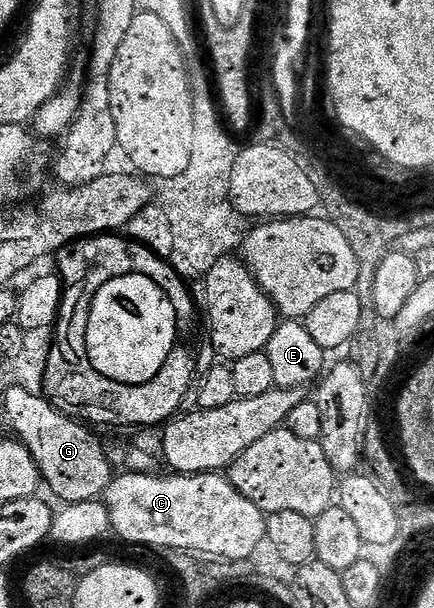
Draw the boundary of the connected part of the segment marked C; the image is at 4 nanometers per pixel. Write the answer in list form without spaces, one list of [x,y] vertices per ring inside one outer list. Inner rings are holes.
[[[120,472],[113,477],[110,485],[105,488],[102,495],[102,501],[106,509],[109,510],[109,524],[111,526],[111,533],[120,537],[124,542],[133,542],[136,546],[164,546],[165,551],[179,550],[195,552],[200,556],[207,556],[212,560],[227,560],[235,564],[240,564],[243,558],[251,559],[258,548],[258,544],[262,543],[266,538],[266,515],[264,511],[257,508],[254,504],[250,504],[250,500],[246,500],[246,496],[242,496],[242,492],[238,492],[232,487],[231,482],[223,473],[213,472],[211,474],[178,474],[175,472],[168,472],[168,475],[163,478],[160,472],[153,472],[150,474],[130,474],[127,472]]]

